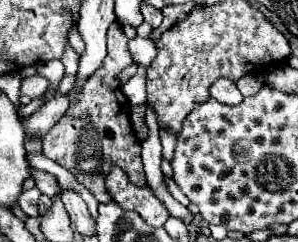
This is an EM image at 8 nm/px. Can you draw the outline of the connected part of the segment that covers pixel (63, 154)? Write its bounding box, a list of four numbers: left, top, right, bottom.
[43,22,147,204]

